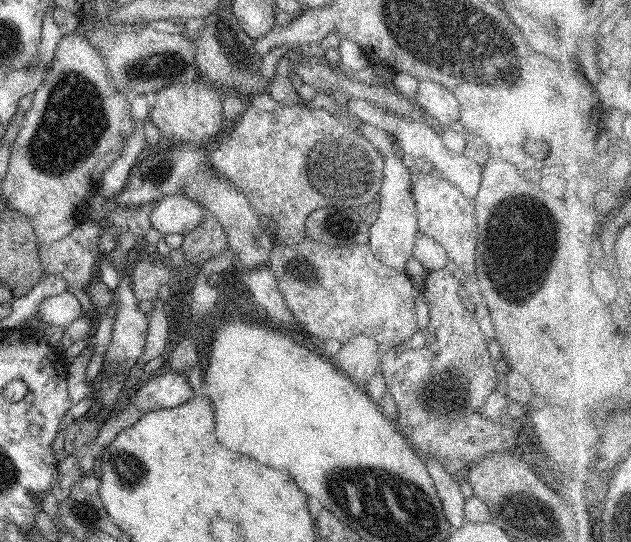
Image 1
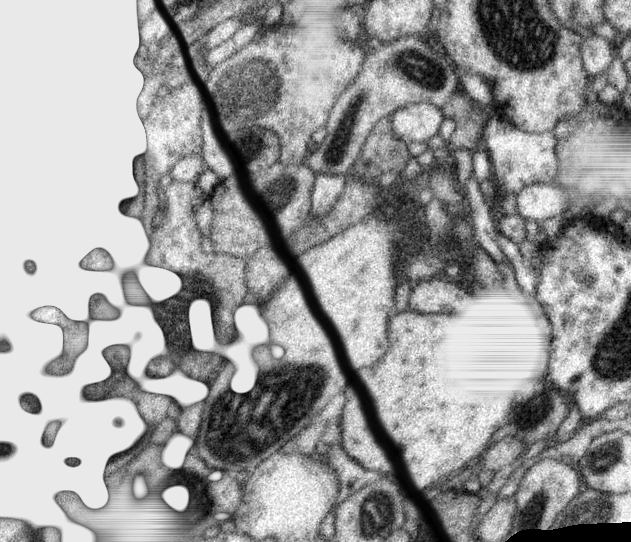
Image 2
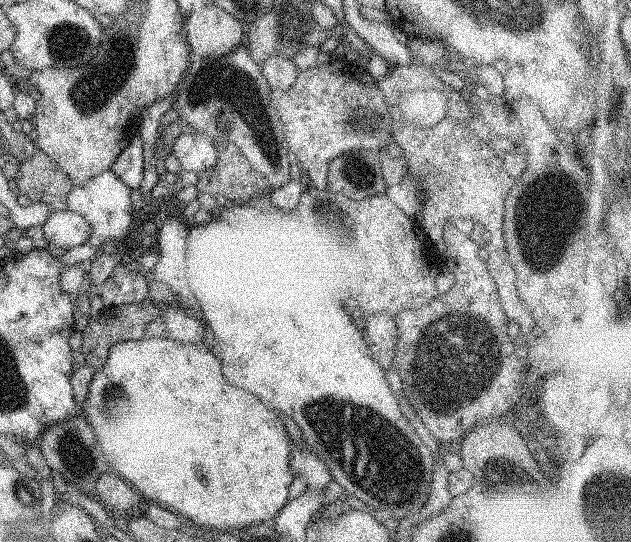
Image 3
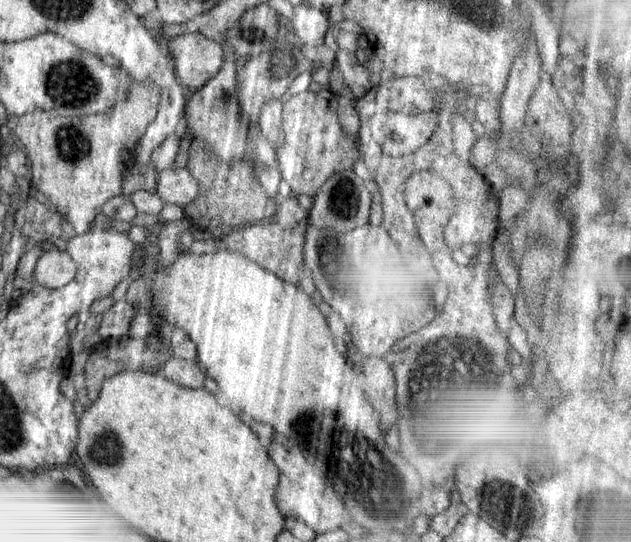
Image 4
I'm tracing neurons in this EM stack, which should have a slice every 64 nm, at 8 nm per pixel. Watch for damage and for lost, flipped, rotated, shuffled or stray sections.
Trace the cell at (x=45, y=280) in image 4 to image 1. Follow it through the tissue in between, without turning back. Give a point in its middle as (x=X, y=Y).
(x=62, y=310)

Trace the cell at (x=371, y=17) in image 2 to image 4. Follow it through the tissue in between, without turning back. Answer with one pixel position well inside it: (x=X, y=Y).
(x=196, y=59)

